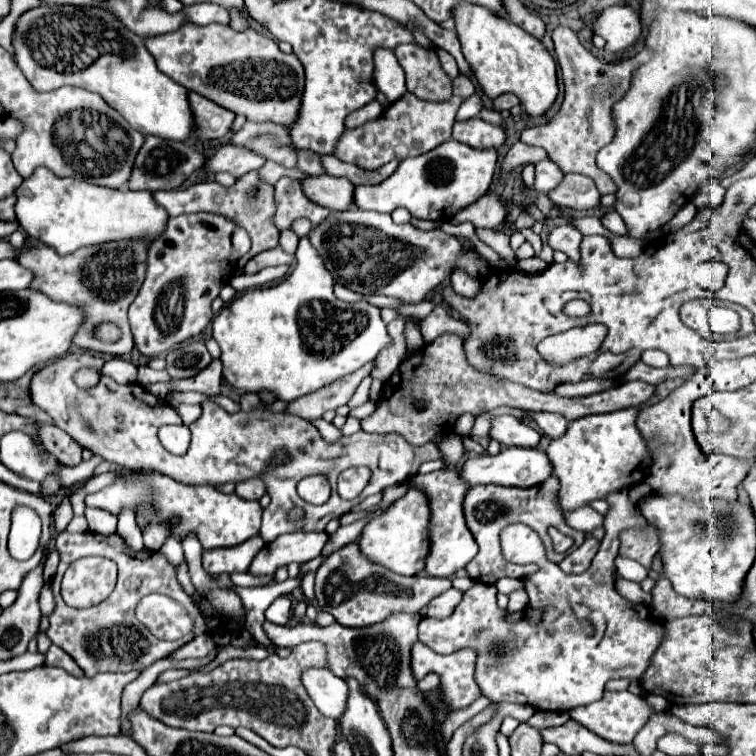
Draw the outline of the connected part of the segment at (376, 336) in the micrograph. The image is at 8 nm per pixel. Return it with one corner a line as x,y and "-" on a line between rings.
302,237
296,249
296,267
286,279
276,285
254,287
226,303
212,321
212,337
220,345
224,381
244,393
258,395
260,391
268,391
274,393
278,401
290,403
374,361
374,357
390,343
386,325
380,319
380,309
364,301
346,303
336,299
332,285
332,275
326,273
324,259
312,249
308,237

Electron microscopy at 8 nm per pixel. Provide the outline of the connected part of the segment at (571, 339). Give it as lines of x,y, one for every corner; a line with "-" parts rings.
588,325
588,327
578,327
570,329
560,335
552,335
544,339
538,349
542,357
553,365
564,365
569,362
573,355
573,360
594,353
602,339
606,335
604,325

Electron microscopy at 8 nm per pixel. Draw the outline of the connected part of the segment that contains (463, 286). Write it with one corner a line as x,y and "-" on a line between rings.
454,269
454,273
450,275
450,283
454,291
464,297
474,297
474,293
480,289
480,283
476,283
476,279
464,273
464,269

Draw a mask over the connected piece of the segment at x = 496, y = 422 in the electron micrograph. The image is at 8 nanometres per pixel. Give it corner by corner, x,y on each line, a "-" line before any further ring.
496,415
492,417
490,437
506,447
538,447
542,435
524,421
518,421
516,417

